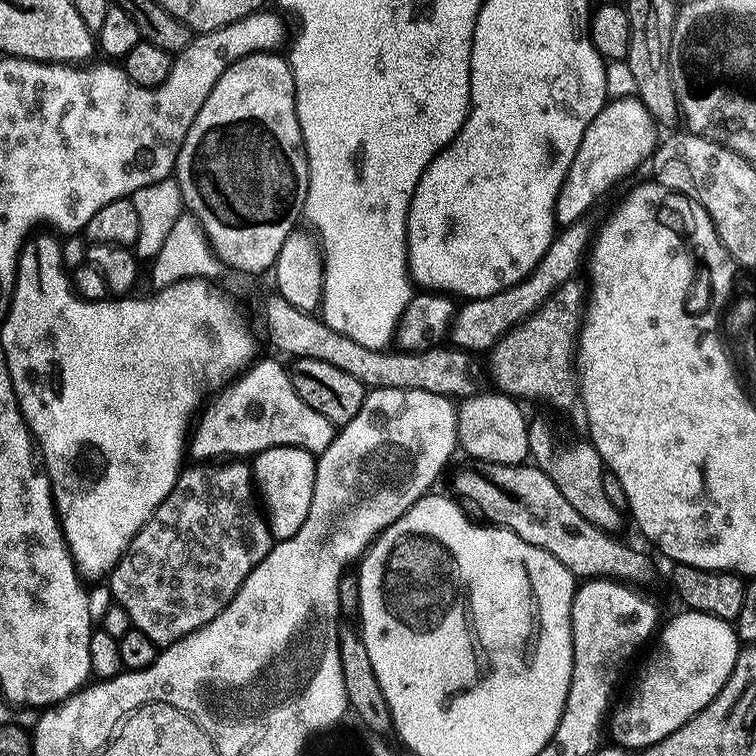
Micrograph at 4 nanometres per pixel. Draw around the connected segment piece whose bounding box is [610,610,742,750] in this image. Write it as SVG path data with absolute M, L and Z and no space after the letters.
M684 610L681 616L663 625L658 636L660 649L640 676L632 697L615 709L610 720L610 736L625 750L652 748L670 738L674 730L682 730L686 722L706 710L734 674L734 666L742 651L742 641L729 621Z

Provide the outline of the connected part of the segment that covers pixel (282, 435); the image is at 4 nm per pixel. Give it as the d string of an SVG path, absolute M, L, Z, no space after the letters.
M262 360L217 393L201 413L190 440L195 461L246 460L274 448L304 449L319 456L335 442L337 427L302 401L287 367L276 360Z

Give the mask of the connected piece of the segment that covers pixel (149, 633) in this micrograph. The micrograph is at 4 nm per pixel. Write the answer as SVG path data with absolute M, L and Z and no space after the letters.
M220 462L215 466L194 467L198 468L190 469L191 467L189 467L181 475L170 498L166 498L166 502L162 502L162 506L158 506L158 510L150 518L150 522L146 522L144 529L134 538L134 542L128 548L128 553L116 563L116 568L110 573L113 601L123 607L126 614L129 615L133 629L140 631L157 646L177 644L182 638L186 638L190 634L202 630L210 622L214 622L214 618L218 618L218 614L222 614L228 609L230 602L242 590L246 578L250 578L252 571L272 553L274 547L272 530L269 528L265 513L258 503L258 492L254 487L253 465L248 462Z

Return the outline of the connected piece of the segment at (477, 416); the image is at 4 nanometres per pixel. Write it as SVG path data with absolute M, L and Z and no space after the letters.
M477 394L465 399L459 405L460 421L456 427L459 447L463 451L465 448L474 459L481 460L478 462L484 466L489 464L510 467L523 465L530 456L529 417L524 417L524 412L520 409L523 407L513 397L503 394L495 395Z

